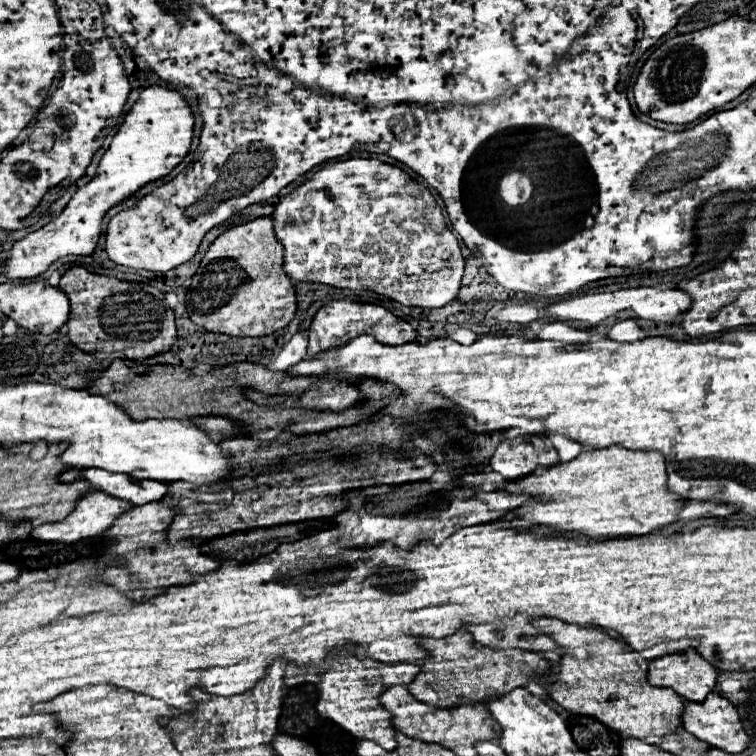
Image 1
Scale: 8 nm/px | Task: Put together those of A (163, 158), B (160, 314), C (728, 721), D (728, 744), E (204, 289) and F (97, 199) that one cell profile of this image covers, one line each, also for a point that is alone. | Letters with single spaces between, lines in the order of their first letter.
A F
B
C D
E

